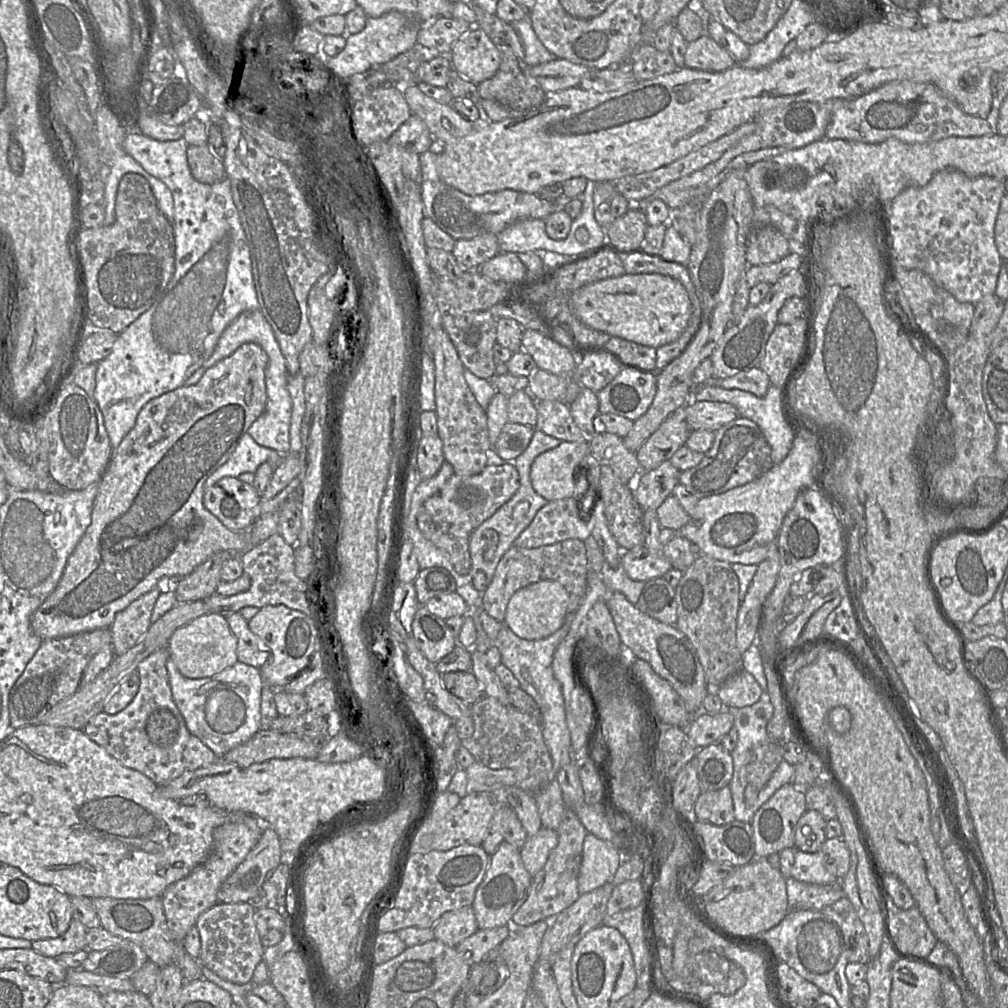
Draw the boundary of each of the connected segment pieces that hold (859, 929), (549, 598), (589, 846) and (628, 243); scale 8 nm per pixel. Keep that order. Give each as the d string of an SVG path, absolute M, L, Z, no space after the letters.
M843 896L819 911L840 928L848 962L867 965L870 962L868 936L850 900Z
M541 580L518 590L510 599L504 623L519 637L544 639L559 630L566 621L569 594L554 580Z
M588 833L583 841L582 860L578 875L580 895L611 882L623 860L623 854L617 848Z
M632 205L606 229L606 245L618 253L637 251L640 249L648 227L650 226L644 209Z

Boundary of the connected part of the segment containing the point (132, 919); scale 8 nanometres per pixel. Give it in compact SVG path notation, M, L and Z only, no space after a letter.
M162 896L148 899L117 899L110 897L91 898L99 916L101 926L113 935L128 939L139 945L159 967L175 964L182 972L184 983L202 978L202 966L192 958L183 945L176 942L168 928Z

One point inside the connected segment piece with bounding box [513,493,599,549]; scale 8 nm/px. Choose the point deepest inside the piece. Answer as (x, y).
(559, 520)

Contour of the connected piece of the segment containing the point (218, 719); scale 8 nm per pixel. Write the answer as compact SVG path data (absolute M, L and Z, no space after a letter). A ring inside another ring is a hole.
M169 658L167 671L173 700L189 732L209 747L217 760L247 742L262 727L260 702L264 680L259 668L237 661L212 677L191 679L183 676Z

